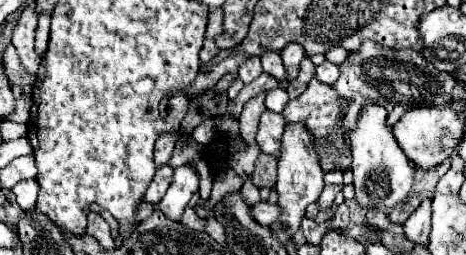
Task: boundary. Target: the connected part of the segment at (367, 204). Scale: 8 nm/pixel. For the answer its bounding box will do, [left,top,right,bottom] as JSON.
[349,105,415,212]

